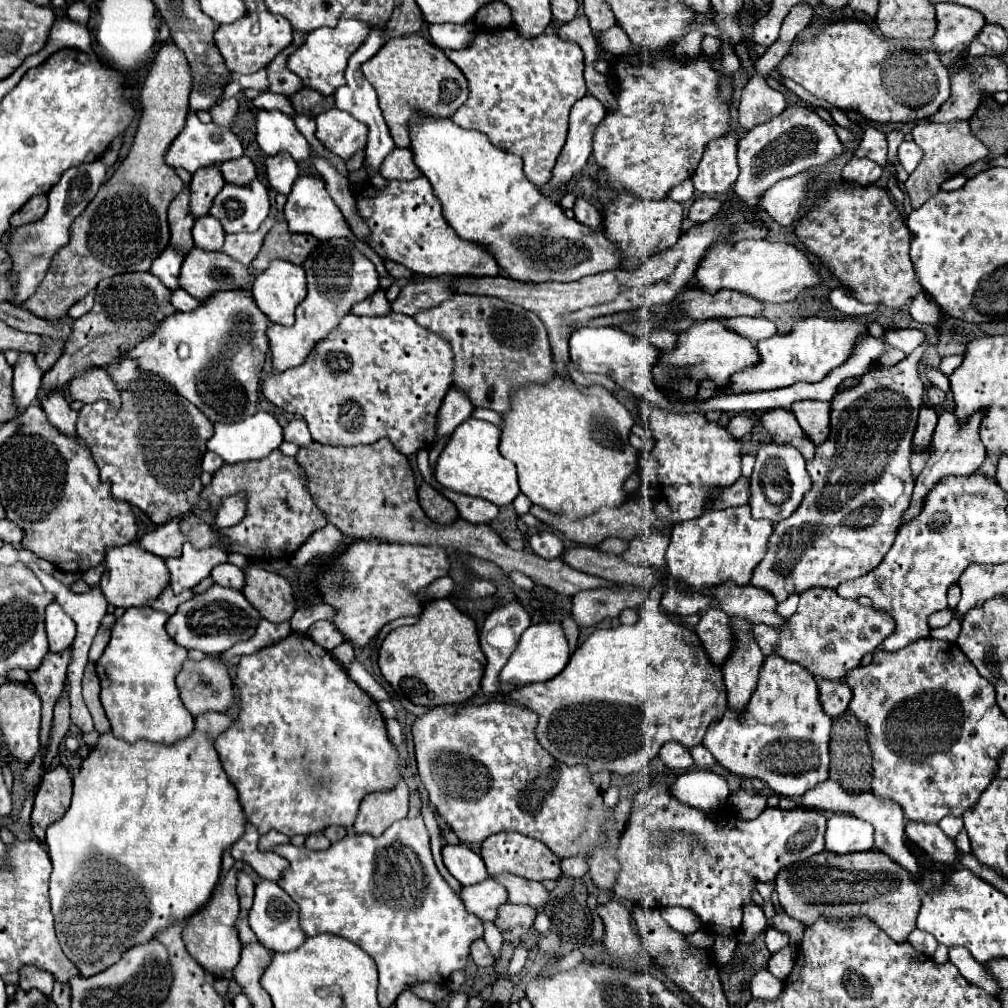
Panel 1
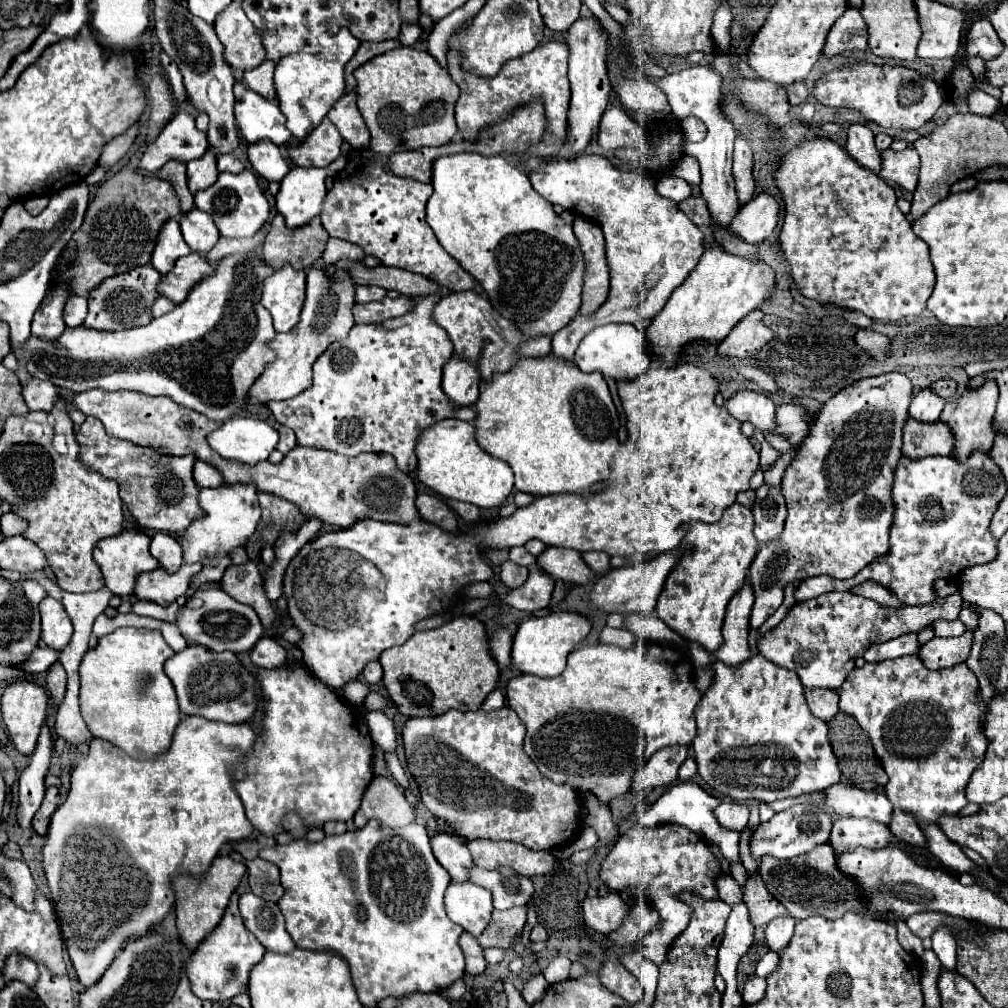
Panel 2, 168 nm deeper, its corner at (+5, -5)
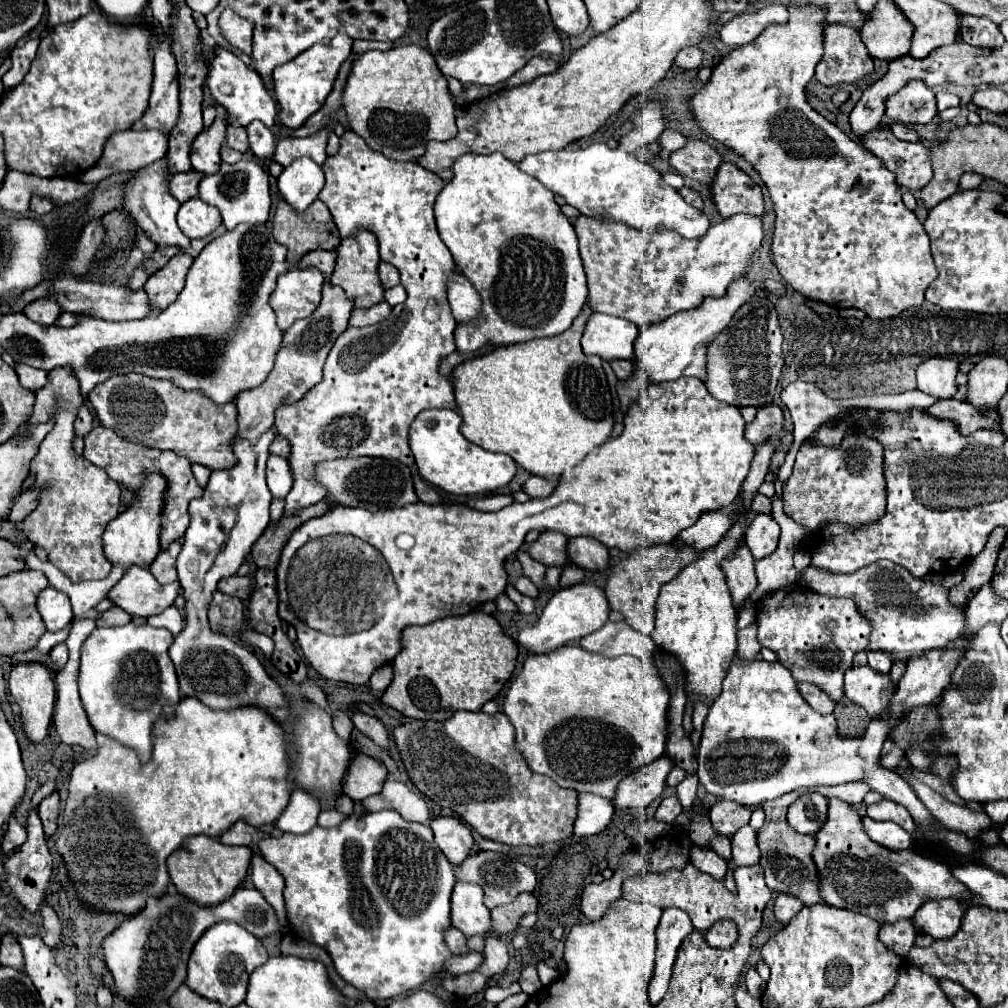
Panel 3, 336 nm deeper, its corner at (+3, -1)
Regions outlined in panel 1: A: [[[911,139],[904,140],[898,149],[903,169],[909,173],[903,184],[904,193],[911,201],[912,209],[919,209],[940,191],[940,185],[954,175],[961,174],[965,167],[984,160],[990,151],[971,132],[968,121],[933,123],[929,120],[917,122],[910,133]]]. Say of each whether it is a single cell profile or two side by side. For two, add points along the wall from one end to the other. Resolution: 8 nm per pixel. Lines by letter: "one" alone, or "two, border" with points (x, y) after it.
A: two, border (911, 138), (923, 154), (916, 167), (909, 174)

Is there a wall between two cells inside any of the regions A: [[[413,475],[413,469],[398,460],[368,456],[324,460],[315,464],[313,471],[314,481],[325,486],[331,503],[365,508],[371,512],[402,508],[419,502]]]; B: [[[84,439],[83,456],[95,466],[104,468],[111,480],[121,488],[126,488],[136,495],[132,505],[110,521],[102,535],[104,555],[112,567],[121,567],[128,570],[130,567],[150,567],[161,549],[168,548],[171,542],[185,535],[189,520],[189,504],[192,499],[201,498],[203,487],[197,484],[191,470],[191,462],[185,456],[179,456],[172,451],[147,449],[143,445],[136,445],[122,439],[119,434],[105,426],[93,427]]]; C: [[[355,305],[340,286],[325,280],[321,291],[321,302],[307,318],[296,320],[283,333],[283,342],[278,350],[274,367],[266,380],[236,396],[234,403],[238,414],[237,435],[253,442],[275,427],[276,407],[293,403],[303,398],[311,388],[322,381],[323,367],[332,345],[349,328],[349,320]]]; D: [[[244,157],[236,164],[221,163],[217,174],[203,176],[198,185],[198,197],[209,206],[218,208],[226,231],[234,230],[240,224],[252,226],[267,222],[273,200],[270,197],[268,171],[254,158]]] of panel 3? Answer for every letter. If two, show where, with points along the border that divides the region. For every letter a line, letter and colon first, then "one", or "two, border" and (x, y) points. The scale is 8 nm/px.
A: one
B: two, border (136, 496), (150, 472), (159, 473), (166, 483), (158, 533), (161, 548)
C: one
D: one

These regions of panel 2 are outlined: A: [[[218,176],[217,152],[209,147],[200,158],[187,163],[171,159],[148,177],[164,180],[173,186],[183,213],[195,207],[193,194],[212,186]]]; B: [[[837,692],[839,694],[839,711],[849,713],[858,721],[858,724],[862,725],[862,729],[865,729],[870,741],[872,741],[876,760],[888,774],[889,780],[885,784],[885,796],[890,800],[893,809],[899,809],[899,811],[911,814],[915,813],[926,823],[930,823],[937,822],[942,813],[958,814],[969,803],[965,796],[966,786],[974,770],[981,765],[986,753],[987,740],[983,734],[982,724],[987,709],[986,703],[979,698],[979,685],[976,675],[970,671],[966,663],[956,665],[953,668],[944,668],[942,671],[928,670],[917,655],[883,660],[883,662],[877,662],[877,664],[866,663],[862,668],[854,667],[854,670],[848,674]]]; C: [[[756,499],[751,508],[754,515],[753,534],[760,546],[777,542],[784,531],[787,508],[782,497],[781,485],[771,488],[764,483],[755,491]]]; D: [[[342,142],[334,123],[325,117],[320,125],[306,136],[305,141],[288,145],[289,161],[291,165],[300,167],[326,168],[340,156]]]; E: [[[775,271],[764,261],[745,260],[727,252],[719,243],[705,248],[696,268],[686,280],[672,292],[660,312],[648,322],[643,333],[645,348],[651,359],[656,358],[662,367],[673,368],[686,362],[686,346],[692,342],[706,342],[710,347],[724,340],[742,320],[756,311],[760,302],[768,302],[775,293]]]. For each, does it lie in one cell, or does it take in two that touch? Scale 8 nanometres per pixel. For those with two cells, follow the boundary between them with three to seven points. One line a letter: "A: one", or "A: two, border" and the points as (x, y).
A: two, border (187, 163), (186, 182), (192, 194)
B: one
C: one
D: one
E: one

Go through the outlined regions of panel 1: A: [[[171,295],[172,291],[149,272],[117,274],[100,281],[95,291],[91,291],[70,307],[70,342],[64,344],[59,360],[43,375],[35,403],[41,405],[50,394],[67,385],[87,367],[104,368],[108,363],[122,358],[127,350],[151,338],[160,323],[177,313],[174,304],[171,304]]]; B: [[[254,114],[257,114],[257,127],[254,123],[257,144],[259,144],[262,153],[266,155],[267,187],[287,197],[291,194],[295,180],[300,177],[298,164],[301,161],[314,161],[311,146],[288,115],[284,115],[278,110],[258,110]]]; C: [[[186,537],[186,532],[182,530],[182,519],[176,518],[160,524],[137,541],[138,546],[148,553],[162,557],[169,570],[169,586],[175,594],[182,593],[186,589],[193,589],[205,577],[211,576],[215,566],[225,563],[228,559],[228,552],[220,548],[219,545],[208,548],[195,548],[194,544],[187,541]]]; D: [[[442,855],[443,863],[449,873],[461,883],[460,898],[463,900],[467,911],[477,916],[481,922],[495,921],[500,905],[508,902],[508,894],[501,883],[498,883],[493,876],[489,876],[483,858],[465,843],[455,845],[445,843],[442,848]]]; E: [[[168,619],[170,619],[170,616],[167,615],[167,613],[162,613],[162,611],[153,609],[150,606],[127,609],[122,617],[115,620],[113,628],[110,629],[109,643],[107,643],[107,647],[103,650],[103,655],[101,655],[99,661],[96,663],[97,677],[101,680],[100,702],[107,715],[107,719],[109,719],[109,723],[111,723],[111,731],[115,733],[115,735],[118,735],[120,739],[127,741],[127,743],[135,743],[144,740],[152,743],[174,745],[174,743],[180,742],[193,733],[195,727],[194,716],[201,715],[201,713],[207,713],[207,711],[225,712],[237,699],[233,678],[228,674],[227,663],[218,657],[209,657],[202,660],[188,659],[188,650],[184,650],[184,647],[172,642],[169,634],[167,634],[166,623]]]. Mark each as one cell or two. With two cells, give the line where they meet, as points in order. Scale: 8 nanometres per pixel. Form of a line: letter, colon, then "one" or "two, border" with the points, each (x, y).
A: two, border (95, 291), (93, 304), (90, 309), (71, 321)
B: two, border (266, 158), (276, 153), (287, 153), (298, 163)
C: two, border (186, 540), (181, 546), (178, 555), (163, 559)
D: two, border (489, 876), (480, 882), (462, 887)
E: two, border (187, 659), (182, 663), (177, 672), (175, 681), (182, 704), (194, 715)

